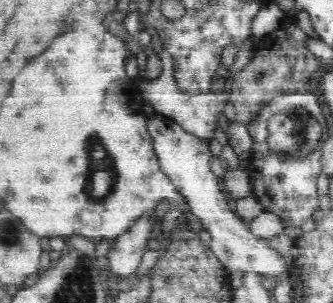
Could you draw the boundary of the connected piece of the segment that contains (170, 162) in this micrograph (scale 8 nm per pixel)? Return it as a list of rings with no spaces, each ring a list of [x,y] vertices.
[[[162,115],[152,118],[147,128],[160,169],[179,195],[186,199],[188,210],[200,218],[203,230],[210,233],[212,254],[222,262],[225,272],[229,275],[238,270],[256,272],[275,280],[277,284],[291,280],[285,259],[270,247],[269,239],[254,236],[248,225],[241,218],[236,218],[234,211],[230,210],[231,199],[227,194],[222,194],[223,189],[218,188],[220,180],[210,170],[213,155],[209,144],[194,134],[188,134],[179,122]]]

